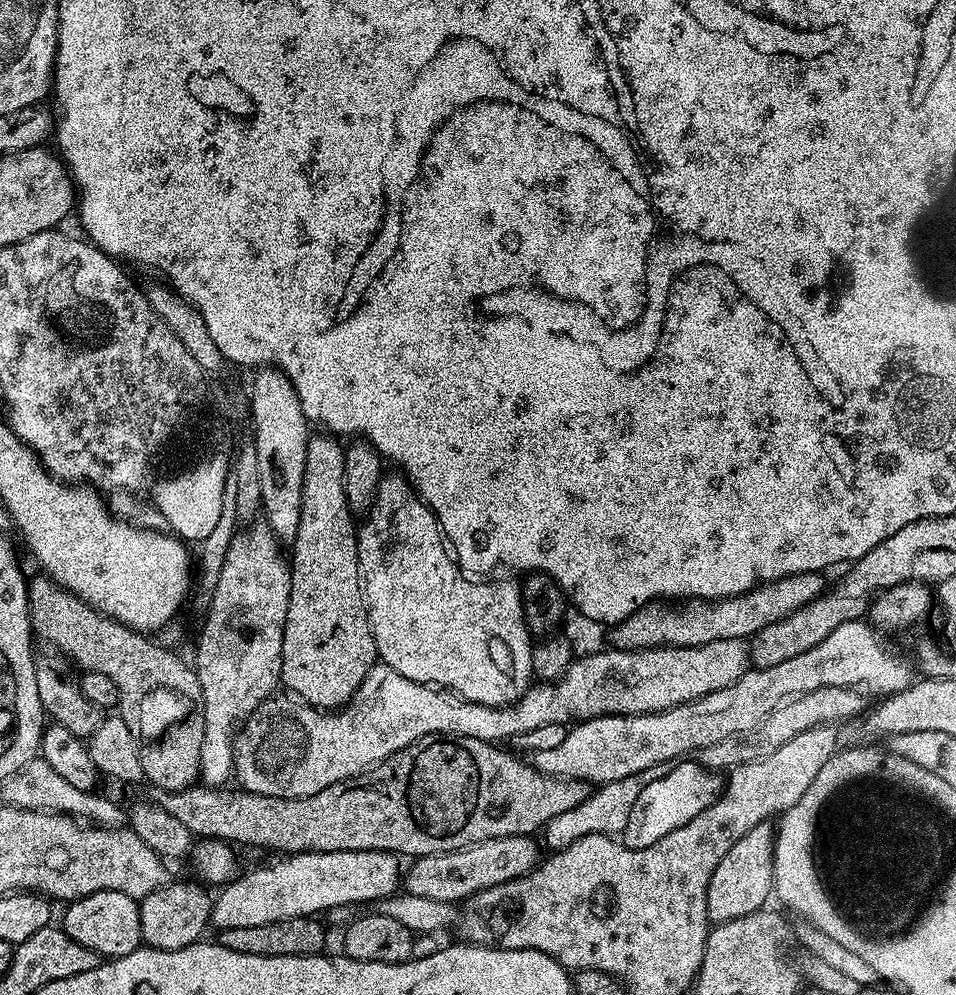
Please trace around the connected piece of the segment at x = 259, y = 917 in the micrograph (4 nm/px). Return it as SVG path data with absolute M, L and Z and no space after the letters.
M342 850L341 852L293 852L285 855L277 864L268 864L265 868L256 868L253 872L237 875L235 880L215 893L212 902L213 929L225 932L238 930L242 926L270 926L270 922L282 922L286 918L299 916L315 917L316 912L328 912L331 908L348 908L351 904L370 904L381 902L389 896L395 896L402 884L401 857L395 852L378 850Z

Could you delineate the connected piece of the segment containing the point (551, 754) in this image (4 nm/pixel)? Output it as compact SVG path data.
M867 619L842 622L834 634L822 638L822 642L806 650L806 654L778 662L778 666L753 667L730 686L714 690L714 694L667 708L665 712L647 712L641 716L595 716L573 723L555 750L531 753L530 763L548 776L587 780L589 785L599 786L667 760L687 757L695 748L730 738L735 732L750 730L779 704L793 696L801 696L803 692L842 686L873 692L876 698L893 696L913 683L914 675L902 657L888 652L887 642L879 635L883 636Z

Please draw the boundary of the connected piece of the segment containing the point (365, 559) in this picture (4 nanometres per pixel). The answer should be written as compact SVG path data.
M381 475L380 485L376 491L376 497L371 508L368 509L359 525L356 533L356 545L358 546L358 562L360 563L360 582L364 585L364 602L368 605L368 621L372 627L372 633L376 639L376 655L383 663L389 664L402 678L410 678L419 684L430 684L440 690L451 690L458 696L464 697L470 702L478 702L482 706L491 708L505 708L508 704L514 704L533 683L532 675L532 649L534 636L528 631L527 622L524 620L523 598L521 585L512 580L500 580L497 584L475 584L475 579L469 578L458 567L455 559L450 555L446 547L444 533L440 530L440 524L436 515L428 509L428 505L416 495L415 488L408 483L403 475Z

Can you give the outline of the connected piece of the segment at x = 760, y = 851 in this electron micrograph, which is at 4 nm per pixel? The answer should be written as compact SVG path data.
M765 822L754 826L726 854L722 854L722 862L714 866L714 874L710 878L710 886L706 894L706 910L709 921L725 924L727 920L742 918L751 912L759 912L774 892L772 867L774 866L774 846L776 833L773 825Z

